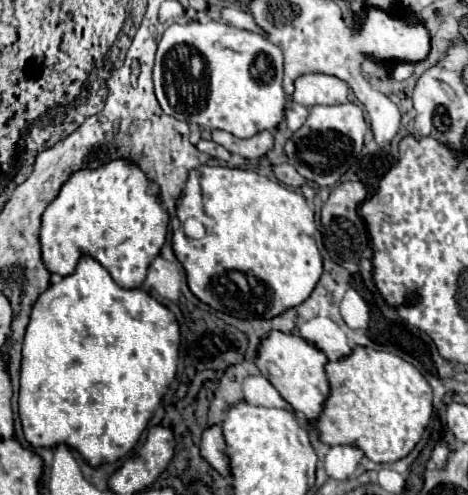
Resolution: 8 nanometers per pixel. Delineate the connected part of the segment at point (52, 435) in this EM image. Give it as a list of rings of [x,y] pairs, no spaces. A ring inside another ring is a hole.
[[[83,255],[75,267],[75,273],[63,277],[55,285],[49,285],[49,289],[43,291],[33,305],[31,321],[27,325],[27,333],[25,333],[25,341],[23,341],[21,389],[19,389],[19,417],[21,417],[25,439],[33,447],[55,447],[59,443],[75,447],[81,453],[81,457],[85,461],[89,461],[89,465],[93,465],[93,467],[101,465],[103,461],[121,459],[137,445],[137,441],[139,441],[141,433],[145,431],[151,415],[155,413],[161,397],[165,395],[167,385],[173,381],[175,369],[177,369],[177,357],[179,357],[179,325],[175,321],[175,315],[165,305],[161,305],[157,299],[153,299],[147,291],[143,291],[141,287],[123,289],[121,285],[117,285],[113,281],[109,271],[99,261],[95,261],[89,255]]]

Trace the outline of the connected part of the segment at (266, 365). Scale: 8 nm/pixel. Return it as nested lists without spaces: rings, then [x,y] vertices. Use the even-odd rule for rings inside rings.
[[[271,331],[269,337],[261,343],[259,355],[257,355],[257,367],[271,381],[271,385],[279,391],[279,395],[293,407],[293,411],[303,413],[311,423],[315,423],[321,413],[325,399],[331,393],[327,375],[325,375],[327,357],[307,341],[303,341],[295,333],[281,333]]]

